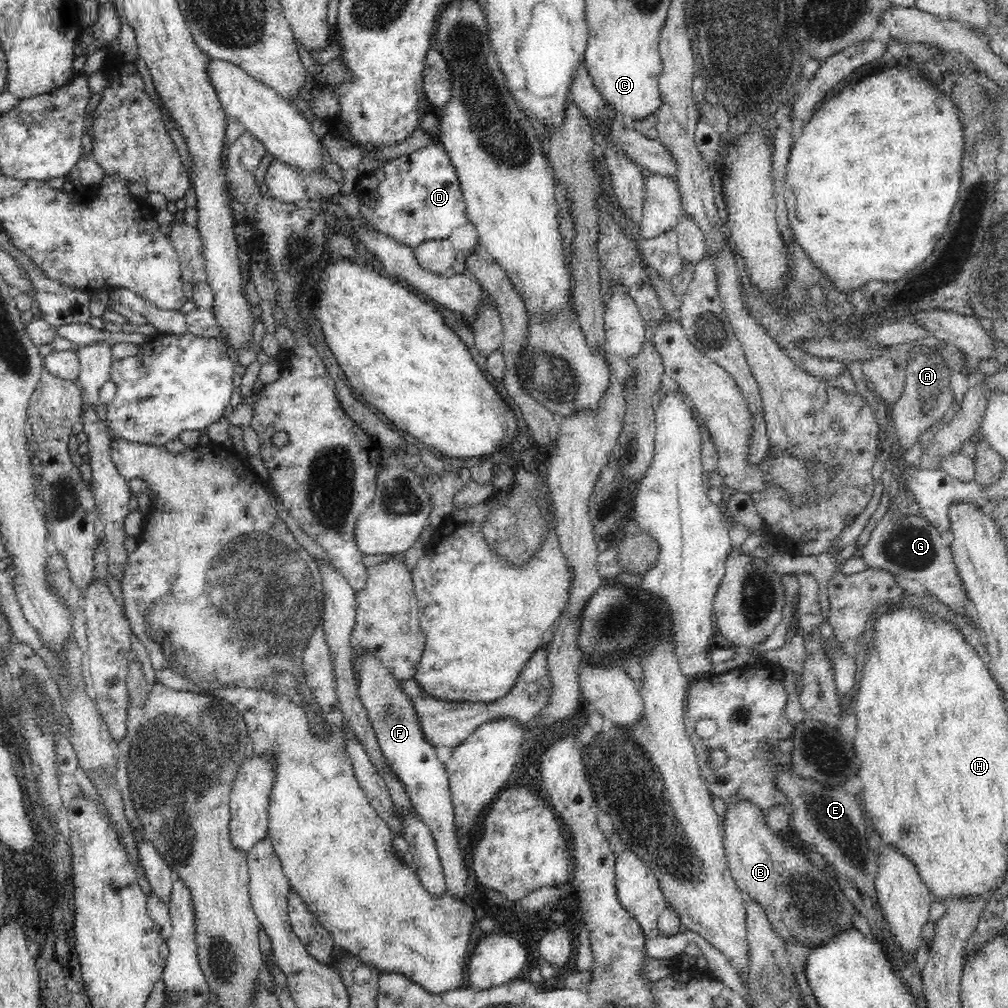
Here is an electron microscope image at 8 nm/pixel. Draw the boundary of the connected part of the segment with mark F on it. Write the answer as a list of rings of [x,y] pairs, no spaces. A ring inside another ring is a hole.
[[[362,651],[357,657],[354,654],[353,661],[358,677],[358,699],[367,710],[372,730],[376,731],[379,750],[383,752],[387,763],[402,782],[406,793],[410,795],[417,815],[432,831],[443,866],[448,894],[464,902],[470,894],[470,886],[466,862],[456,835],[454,804],[445,764],[438,760],[436,747],[429,744],[422,733],[413,701],[402,691],[401,685],[405,681],[396,680],[385,664],[368,651]]]

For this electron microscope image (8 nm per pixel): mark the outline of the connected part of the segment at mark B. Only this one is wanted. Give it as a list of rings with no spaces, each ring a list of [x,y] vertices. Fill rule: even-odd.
[[[732,802],[732,804],[726,804],[726,816],[724,816],[724,821],[721,823],[722,831],[723,831],[723,839],[725,844],[725,855],[727,858],[727,863],[729,869],[731,870],[731,875],[736,880],[736,884],[738,888],[742,890],[742,894],[744,894],[747,902],[756,901],[764,907],[764,911],[766,911],[766,916],[770,919],[770,925],[772,925],[772,929],[774,929],[774,933],[780,936],[780,938],[784,939],[784,943],[787,944],[788,940],[791,940],[792,937],[799,939],[804,947],[807,947],[810,952],[810,948],[818,948],[818,946],[824,946],[824,944],[828,944],[827,942],[830,939],[833,939],[840,931],[847,929],[848,927],[854,927],[852,922],[852,914],[856,912],[856,908],[854,908],[854,904],[844,896],[844,892],[842,892],[842,886],[838,886],[838,882],[834,882],[834,884],[830,884],[830,880],[832,878],[828,878],[824,872],[822,872],[822,868],[818,868],[815,864],[812,864],[805,855],[804,852],[800,851],[797,846],[794,846],[788,841],[782,839],[782,835],[780,831],[774,831],[771,827],[766,824],[766,813],[762,812],[758,806],[751,804],[750,802]]]

